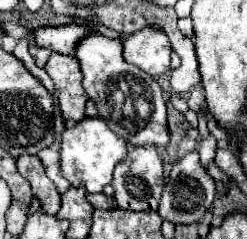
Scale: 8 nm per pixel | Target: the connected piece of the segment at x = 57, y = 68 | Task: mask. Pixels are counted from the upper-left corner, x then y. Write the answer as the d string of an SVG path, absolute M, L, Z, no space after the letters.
M52 52L52 56L48 58L44 68L56 84L62 116L68 122L78 122L78 120L86 118L84 110L86 110L88 96L82 88L82 72L80 72L78 60L74 56L64 56L64 54Z

